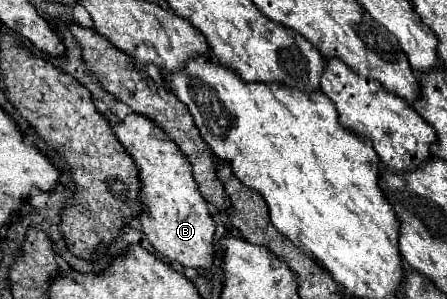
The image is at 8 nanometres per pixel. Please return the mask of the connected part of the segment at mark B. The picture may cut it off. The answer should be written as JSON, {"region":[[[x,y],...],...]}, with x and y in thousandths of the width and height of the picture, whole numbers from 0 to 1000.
{"region":[[[291,378],[260,438],[264,472],[295,518],[300,545],[313,565],[318,612],[318,686],[322,712],[313,719],[318,779],[345,819],[345,833],[367,853],[376,873],[398,873],[407,893],[470,906],[479,880],[479,773],[483,746],[465,712],[461,672],[443,639],[443,619],[430,592],[430,552],[403,492],[331,391]]]}

